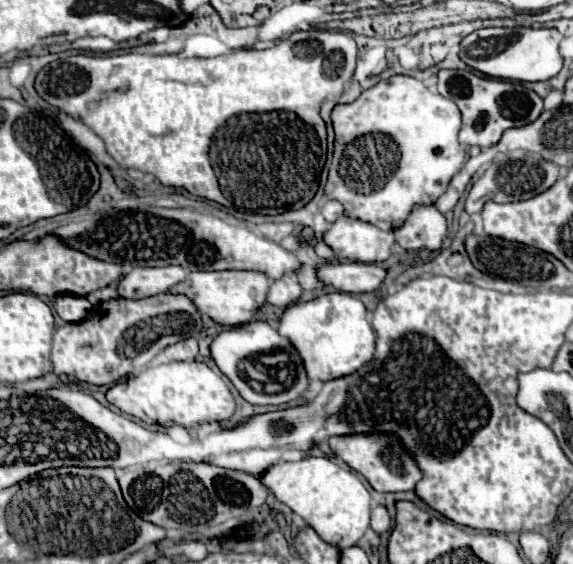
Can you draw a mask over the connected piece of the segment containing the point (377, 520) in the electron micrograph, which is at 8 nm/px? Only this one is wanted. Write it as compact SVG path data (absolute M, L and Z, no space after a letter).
M378 505L374 511L372 511L372 529L376 533L386 533L392 525L392 519L388 515L388 509L384 505Z

